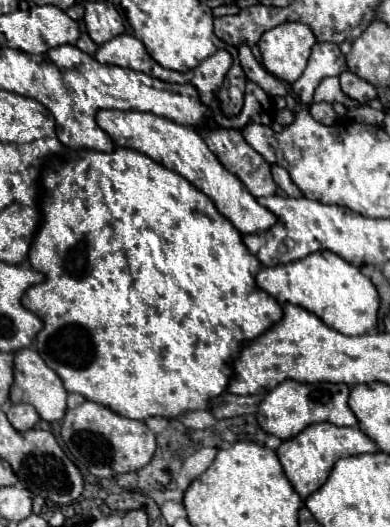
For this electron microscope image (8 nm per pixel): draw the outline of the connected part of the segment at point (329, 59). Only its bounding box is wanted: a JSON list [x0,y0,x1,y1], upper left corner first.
[291,42,347,106]

